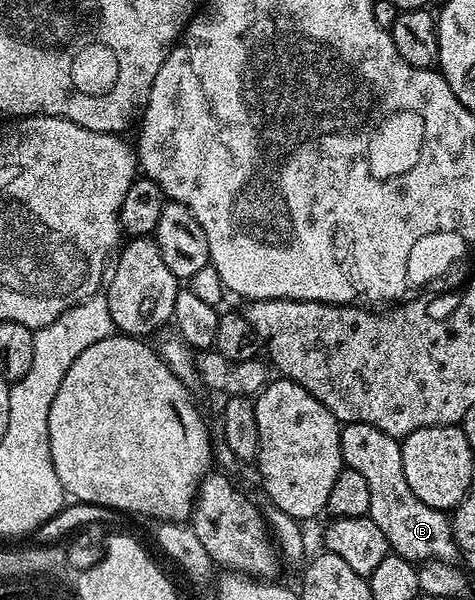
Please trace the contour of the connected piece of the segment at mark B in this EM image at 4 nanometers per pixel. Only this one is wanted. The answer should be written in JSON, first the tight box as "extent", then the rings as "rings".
{"extent":[341,424,458,563],"rings":[[[344,424],[341,428],[341,458],[344,466],[355,469],[355,473],[367,480],[367,490],[371,492],[368,517],[383,529],[383,537],[387,537],[392,554],[414,561],[438,559],[444,563],[453,563],[455,557],[458,558],[450,516],[427,506],[411,493],[407,477],[403,477],[401,445],[394,436],[383,433],[383,429],[375,429],[375,425]]]}

